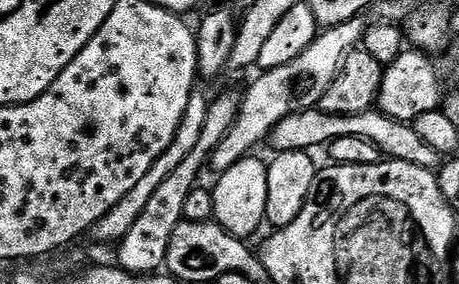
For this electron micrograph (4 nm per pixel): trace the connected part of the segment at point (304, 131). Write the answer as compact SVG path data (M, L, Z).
M320 108L304 110L279 120L279 124L275 124L275 128L269 133L267 142L268 145L274 146L274 151L277 154L299 152L300 150L313 152L316 151L316 146L328 147L331 142L339 137L361 137L379 147L386 159L415 164L419 168L427 168L431 171L436 171L443 161L442 154L435 152L435 148L430 148L419 137L419 132L415 132L412 124L395 120L376 108L355 116L328 114Z

